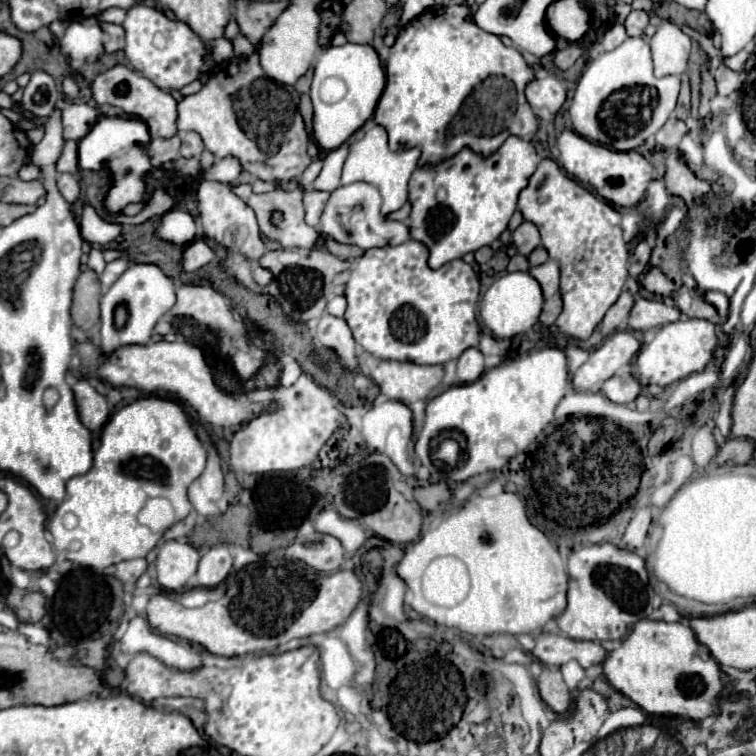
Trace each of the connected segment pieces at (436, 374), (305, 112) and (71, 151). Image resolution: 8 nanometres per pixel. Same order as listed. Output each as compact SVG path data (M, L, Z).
M363 355L363 369L379 385L389 399L413 403L427 399L443 379L443 365L413 365L401 361L385 361L373 355Z
M301 95L301 115L303 115L303 121L307 125L307 129L311 127L311 119L313 119L313 107L311 107L311 99L309 95Z
M65 141L65 147L61 151L61 157L57 161L57 171L61 173L77 173L77 141Z

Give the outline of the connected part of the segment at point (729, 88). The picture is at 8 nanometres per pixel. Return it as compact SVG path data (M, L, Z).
M723 63L719 65L719 69L715 71L715 81L717 81L717 93L719 95L729 95L733 91L737 91L741 87L741 79L739 73L731 71L729 67L725 67Z

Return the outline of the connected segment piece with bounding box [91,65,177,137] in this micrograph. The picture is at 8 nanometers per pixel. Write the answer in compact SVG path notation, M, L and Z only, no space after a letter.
M115 65L115 69L109 71L109 73L111 73L111 79L95 79L91 83L93 99L99 105L109 103L109 105L121 107L131 117L143 119L147 123L149 133L153 137L171 137L171 135L177 133L177 127L175 127L175 119L177 119L175 107L177 107L177 101L169 93L163 93L155 83L151 83L143 75L135 73L127 65Z

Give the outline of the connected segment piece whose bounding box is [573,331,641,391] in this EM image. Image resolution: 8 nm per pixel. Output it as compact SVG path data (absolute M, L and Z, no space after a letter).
M629 331L607 337L601 345L591 349L589 361L573 373L573 387L577 391L599 389L603 381L607 381L619 367L633 359L639 345L641 343Z

